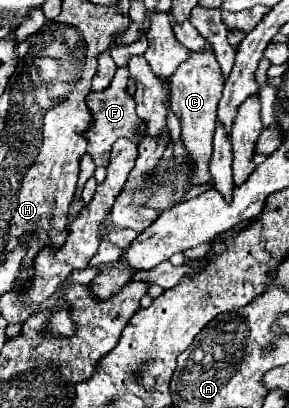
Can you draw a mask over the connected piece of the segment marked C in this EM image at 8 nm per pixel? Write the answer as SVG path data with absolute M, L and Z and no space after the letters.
M207 43L203 53L191 53L191 59L187 59L169 81L171 81L171 109L181 121L181 139L189 163L193 167L191 185L207 185L207 183L213 185L213 177L209 173L209 161L213 155L213 133L217 125L215 111L223 91L223 77L211 45Z

